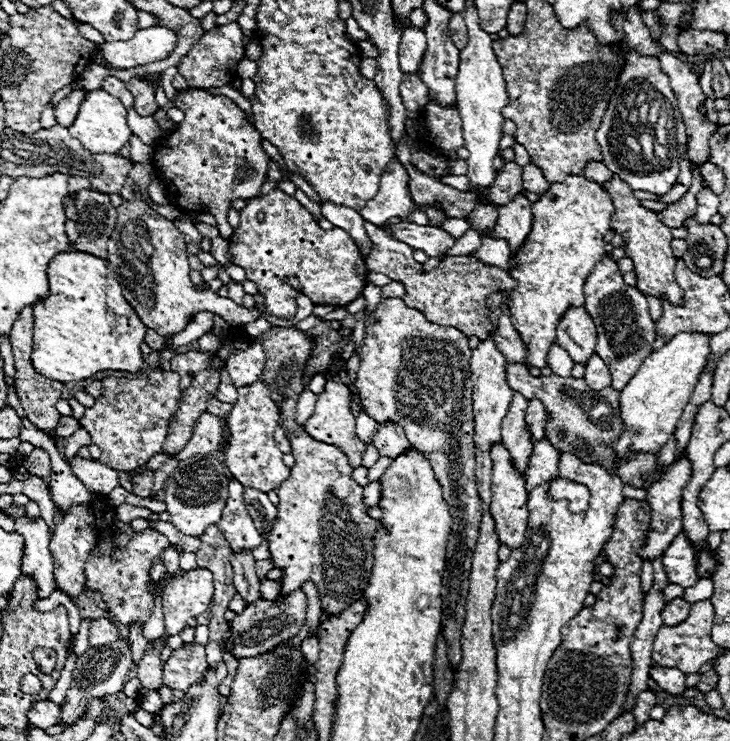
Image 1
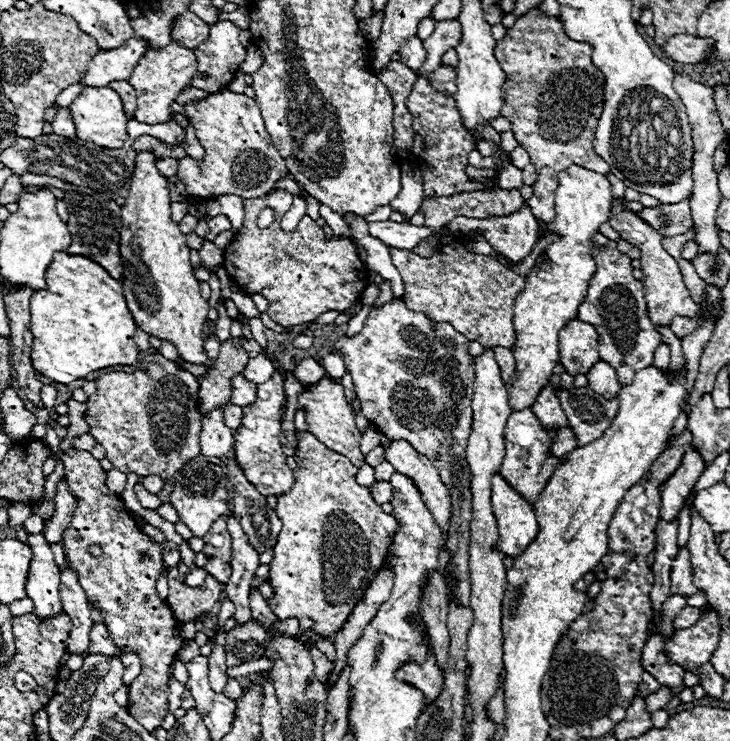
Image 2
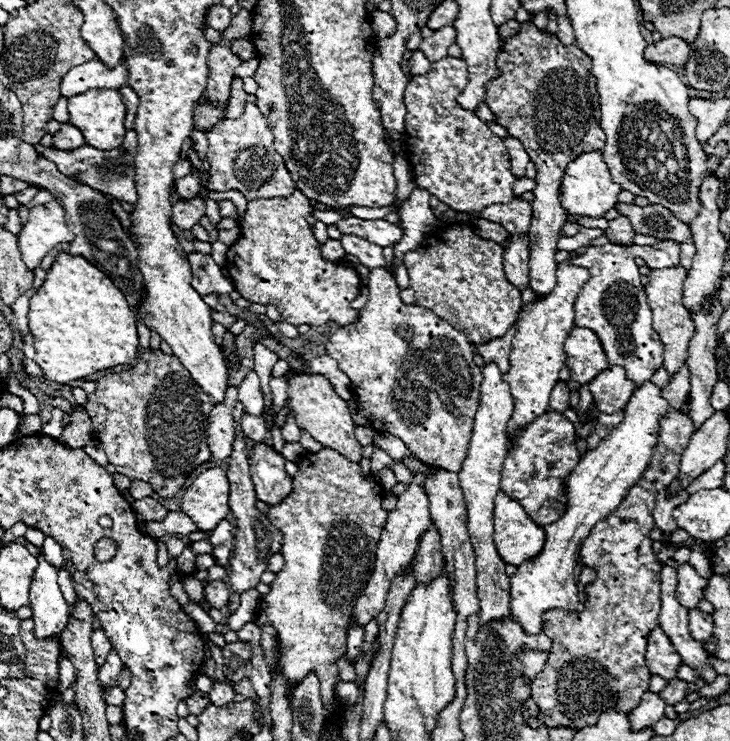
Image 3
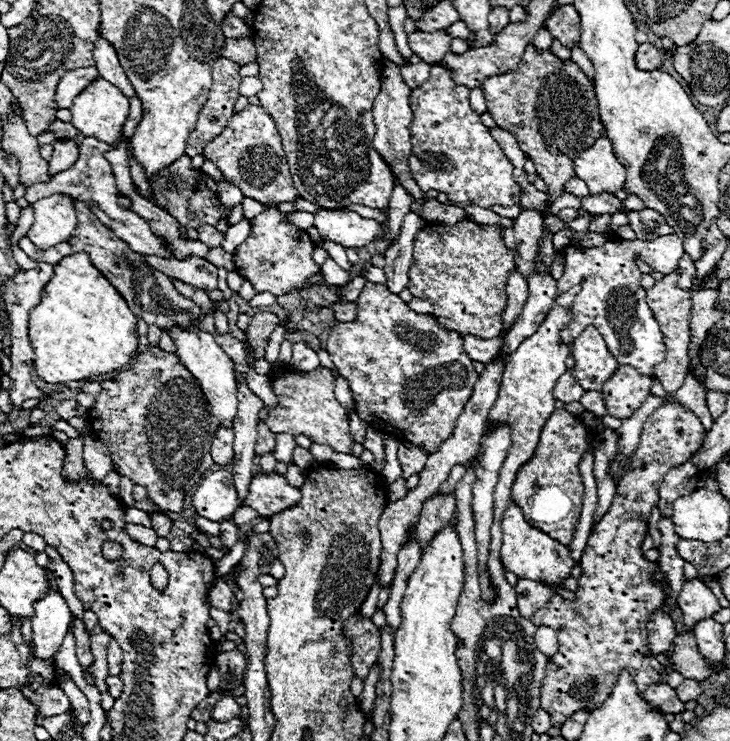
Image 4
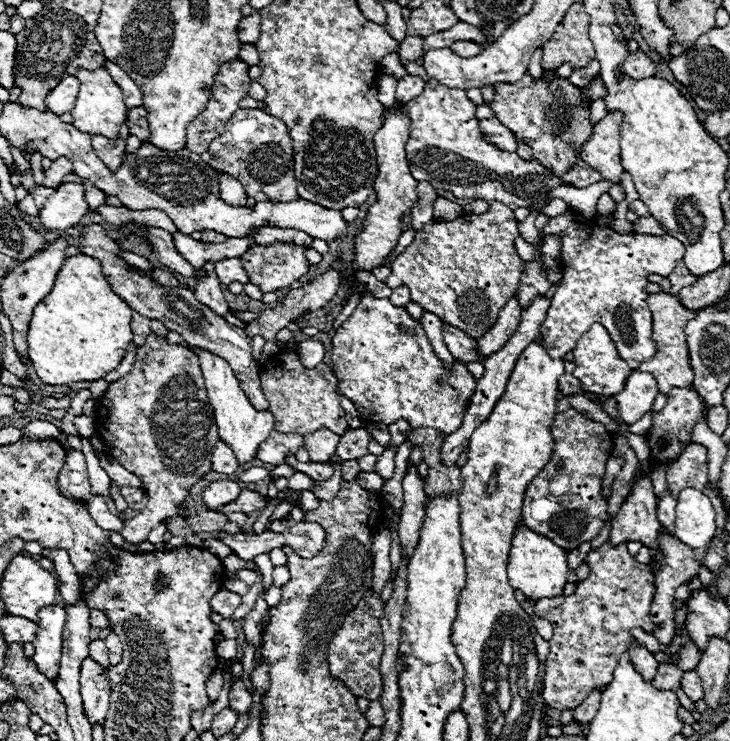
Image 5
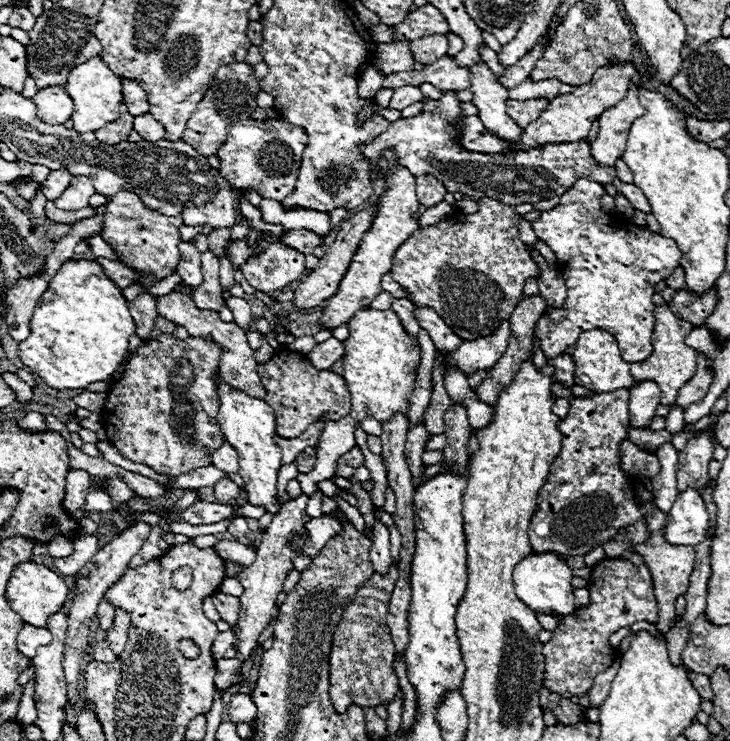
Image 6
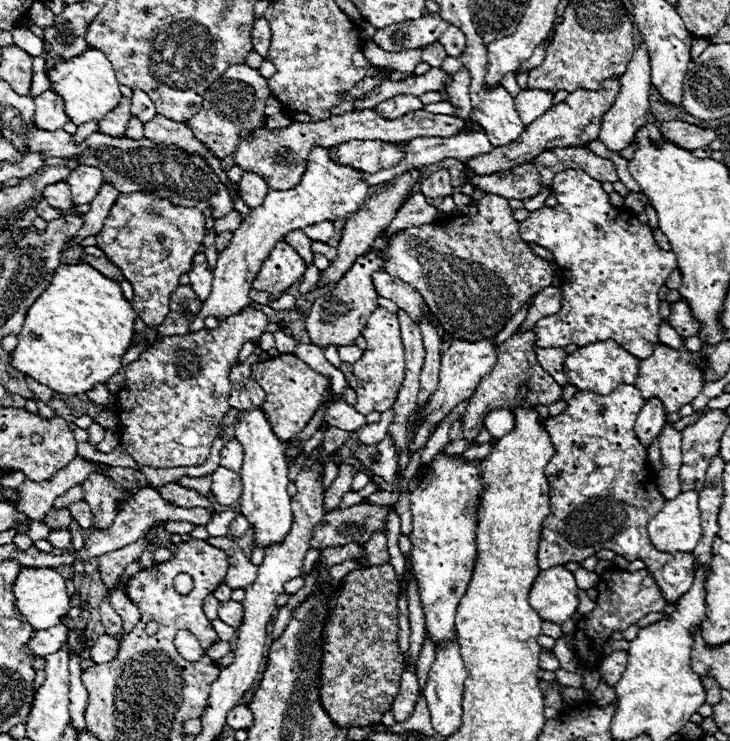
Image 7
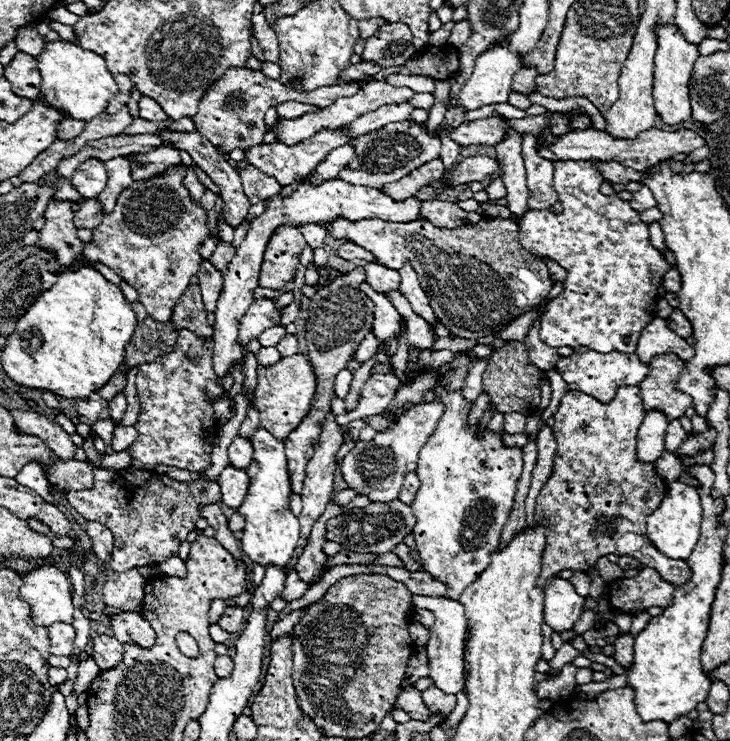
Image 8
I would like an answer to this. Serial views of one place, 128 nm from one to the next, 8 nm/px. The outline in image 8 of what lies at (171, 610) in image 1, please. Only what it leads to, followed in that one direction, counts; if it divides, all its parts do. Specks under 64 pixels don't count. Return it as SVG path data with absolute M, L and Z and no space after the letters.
M228 606L228 608L224 608L224 614L218 620L218 624L226 632L230 632L230 634L238 632L242 628L242 624L244 624L244 608L240 608L240 606Z

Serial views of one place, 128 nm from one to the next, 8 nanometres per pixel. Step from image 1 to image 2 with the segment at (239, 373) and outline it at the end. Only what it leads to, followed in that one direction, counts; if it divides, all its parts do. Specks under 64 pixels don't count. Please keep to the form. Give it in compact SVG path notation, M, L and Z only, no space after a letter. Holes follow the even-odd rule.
M250 318L248 324L250 324L250 328L252 328L252 336L254 336L254 340L256 340L261 347L267 348L268 340L264 333L262 320L260 320L260 318ZM261 353L248 360L246 368L242 370L242 376L244 376L248 382L260 384L260 382L266 382L274 372L276 372L276 368L274 368L274 364L270 362L270 358L268 358L266 354Z

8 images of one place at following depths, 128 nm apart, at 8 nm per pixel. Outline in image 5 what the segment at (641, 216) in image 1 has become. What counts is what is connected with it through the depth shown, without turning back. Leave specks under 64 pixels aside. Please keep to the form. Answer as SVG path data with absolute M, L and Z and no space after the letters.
M656 292L648 296L648 306L650 312L654 316L654 342L656 342L656 358L650 358L648 362L640 364L642 372L650 372L656 382L658 382L658 390L662 394L668 394L672 388L686 388L692 384L692 368L688 362L688 346L686 346L686 338L684 338L684 326L688 324L690 318L694 318L694 312L688 310L686 306L682 306L680 298L670 294L670 292Z

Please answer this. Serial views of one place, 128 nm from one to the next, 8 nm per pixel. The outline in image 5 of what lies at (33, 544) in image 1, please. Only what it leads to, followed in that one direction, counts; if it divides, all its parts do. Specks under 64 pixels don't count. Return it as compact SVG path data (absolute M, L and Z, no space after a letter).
M44 606L38 614L38 632L34 642L34 664L36 668L54 680L58 676L58 668L62 654L62 632L66 624L66 608L60 606Z

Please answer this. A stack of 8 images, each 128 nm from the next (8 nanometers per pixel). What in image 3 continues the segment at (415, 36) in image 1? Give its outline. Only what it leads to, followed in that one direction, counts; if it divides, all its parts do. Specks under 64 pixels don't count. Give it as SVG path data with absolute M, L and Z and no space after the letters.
M416 48L414 52L412 52L412 58L408 60L408 66L410 66L410 72L412 72L412 76L420 76L420 74L426 74L428 70L430 70L430 62L428 62L428 58Z

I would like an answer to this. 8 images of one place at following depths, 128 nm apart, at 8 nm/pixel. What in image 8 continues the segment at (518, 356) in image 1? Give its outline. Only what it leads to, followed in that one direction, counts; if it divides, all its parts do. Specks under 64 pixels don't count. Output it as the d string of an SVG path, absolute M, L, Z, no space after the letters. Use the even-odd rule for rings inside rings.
M494 176L494 180L486 186L486 192L488 192L488 198L492 202L496 202L496 200L506 196L506 188L504 188L504 182L500 180L500 176ZM484 216L478 224L464 224L460 228L440 228L430 222L406 222L406 224L396 224L396 222L386 222L386 220L336 220L330 224L324 224L326 230L334 238L346 238L364 250L372 252L374 258L392 268L400 270L406 260L410 260L412 268L416 270L416 276L420 280L422 290L428 294L430 306L434 308L436 318L450 330L450 334L456 334L460 338L468 340L478 340L484 336L496 336L500 330L504 330L514 318L520 314L536 308L544 298L548 298L548 292L552 288L550 272L546 264L524 250L518 242L518 224L508 218L500 216Z

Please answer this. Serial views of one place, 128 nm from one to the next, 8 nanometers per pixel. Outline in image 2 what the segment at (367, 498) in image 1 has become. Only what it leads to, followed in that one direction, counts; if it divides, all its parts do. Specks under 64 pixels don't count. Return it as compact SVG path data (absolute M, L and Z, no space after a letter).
M374 482L370 486L370 492L372 492L374 502L378 502L378 504L392 500L392 486L388 486L388 482Z

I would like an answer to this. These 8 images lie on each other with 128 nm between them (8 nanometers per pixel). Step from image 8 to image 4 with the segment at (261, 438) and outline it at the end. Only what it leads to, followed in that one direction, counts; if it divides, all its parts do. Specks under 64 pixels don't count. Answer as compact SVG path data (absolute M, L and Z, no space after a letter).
M178 326L164 328L164 330L174 340L176 356L180 358L180 362L184 362L184 366L188 366L190 374L200 382L200 388L204 390L204 396L208 398L208 402L212 406L212 414L220 420L222 426L232 426L234 416L236 416L238 398L236 398L234 364L228 358L228 354L224 354L224 350L216 344L216 340L214 340L214 336L210 332L204 332L204 330L198 330L198 328L182 330Z

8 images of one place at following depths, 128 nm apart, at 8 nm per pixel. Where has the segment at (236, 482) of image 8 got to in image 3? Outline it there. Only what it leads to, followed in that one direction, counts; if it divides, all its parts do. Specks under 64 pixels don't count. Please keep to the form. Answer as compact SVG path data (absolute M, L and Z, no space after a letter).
M208 468L184 488L180 508L192 518L198 530L212 532L212 528L230 512L228 496L230 486L226 472L222 468Z

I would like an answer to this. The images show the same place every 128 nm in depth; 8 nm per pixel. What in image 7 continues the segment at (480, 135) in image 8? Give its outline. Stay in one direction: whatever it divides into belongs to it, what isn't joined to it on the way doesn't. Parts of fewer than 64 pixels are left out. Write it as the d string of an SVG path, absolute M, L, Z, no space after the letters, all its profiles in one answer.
M376 108L374 110L360 110L348 112L342 116L334 116L324 122L292 122L288 128L258 128L248 138L240 138L236 150L232 152L234 164L244 172L254 172L268 184L270 190L290 190L300 182L300 176L306 170L308 154L312 146L336 146L350 140L386 140L386 142L400 142L410 140L416 136L450 136L464 128L462 118L452 118L444 114L430 114L426 110L416 110L412 114L404 114L404 118L386 120L382 118Z

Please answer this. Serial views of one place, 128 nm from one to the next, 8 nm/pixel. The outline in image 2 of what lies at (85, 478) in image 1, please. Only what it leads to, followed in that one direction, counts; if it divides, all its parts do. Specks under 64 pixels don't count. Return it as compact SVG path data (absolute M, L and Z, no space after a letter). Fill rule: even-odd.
M216 408L202 419L200 432L201 454L211 457L230 456L234 448L234 434L224 424L223 410ZM112 468L112 470L108 470L106 472L106 486L114 492L114 494L122 494L122 490L126 488L126 474L122 474L122 472L118 472L116 468Z

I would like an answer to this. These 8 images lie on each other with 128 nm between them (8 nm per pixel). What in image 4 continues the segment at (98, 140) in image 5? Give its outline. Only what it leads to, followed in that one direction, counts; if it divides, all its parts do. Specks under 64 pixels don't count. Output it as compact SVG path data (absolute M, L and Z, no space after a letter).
M124 136L118 138L118 142L114 146L108 146L104 142L96 142L96 138L84 138L82 146L80 146L80 156L78 160L64 172L56 174L50 182L42 182L42 184L32 184L30 188L26 188L26 194L24 198L34 204L36 200L40 198L46 198L48 194L54 194L54 192L62 192L62 194L70 194L74 198L80 198L84 200L92 212L100 218L100 222L106 222L108 228L112 228L112 232L118 236L118 238L124 238L132 250L136 250L138 254L142 256L162 256L162 258L168 258L168 252L162 248L160 240L156 238L156 234L150 230L148 222L144 222L144 218L140 218L138 214L134 214L132 210L128 208L122 208L118 204L118 190L116 190L116 182L114 182L114 176L112 176L112 168L110 164L104 160L104 152L116 148L120 142L122 142Z

